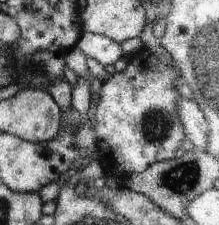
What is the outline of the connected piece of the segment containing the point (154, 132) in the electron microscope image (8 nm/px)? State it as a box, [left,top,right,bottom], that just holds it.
[96,41,185,176]

